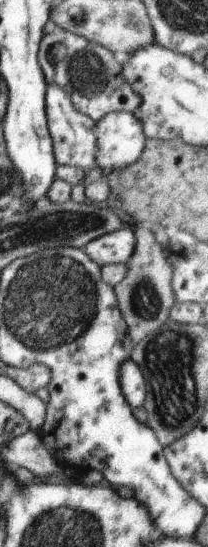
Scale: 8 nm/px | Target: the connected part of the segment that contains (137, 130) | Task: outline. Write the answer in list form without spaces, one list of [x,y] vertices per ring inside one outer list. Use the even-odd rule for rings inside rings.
[[[108,113],[96,122],[97,137],[96,166],[105,174],[115,169],[125,169],[133,165],[146,145],[145,133],[141,121],[127,113]]]

